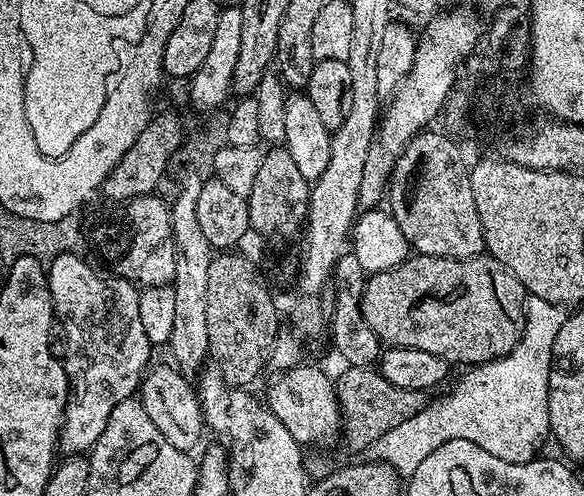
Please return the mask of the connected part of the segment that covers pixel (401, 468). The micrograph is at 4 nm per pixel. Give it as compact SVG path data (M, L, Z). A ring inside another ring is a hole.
M529 296L524 306L524 334L520 342L505 355L482 365L469 368L452 385L452 393L429 400L418 415L398 423L386 435L363 450L365 462L378 461L396 470L407 479L418 471L418 463L442 443L450 439L470 439L482 451L506 459L506 463L535 461L544 440L549 440L548 377L551 375L552 348L566 313L541 297Z

